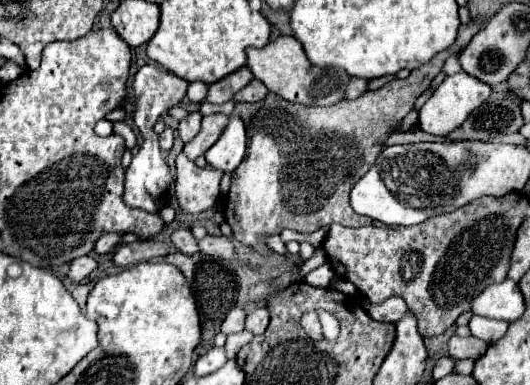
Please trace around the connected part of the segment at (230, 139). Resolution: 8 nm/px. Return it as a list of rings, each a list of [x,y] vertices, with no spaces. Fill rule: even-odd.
[[[230,117],[230,125],[220,135],[220,139],[214,143],[214,147],[208,149],[204,157],[208,165],[212,165],[214,169],[232,173],[244,159],[244,149],[246,149],[244,123],[238,117]]]

